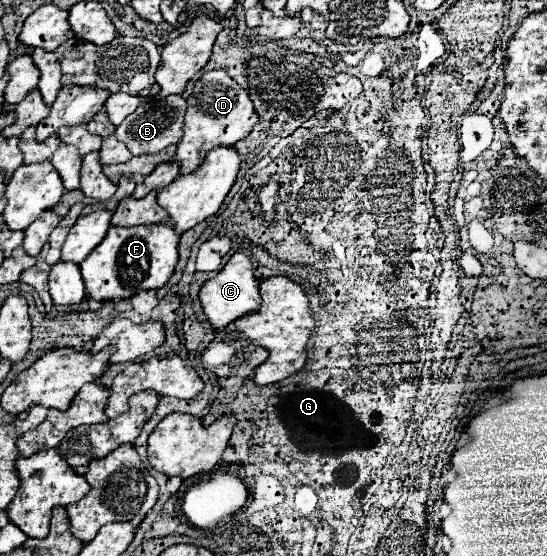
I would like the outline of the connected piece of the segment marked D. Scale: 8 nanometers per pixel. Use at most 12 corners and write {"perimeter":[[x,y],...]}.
{"perimeter":[[224,70],[188,98],[174,160],[194,172],[214,146],[234,146],[258,114]]}

